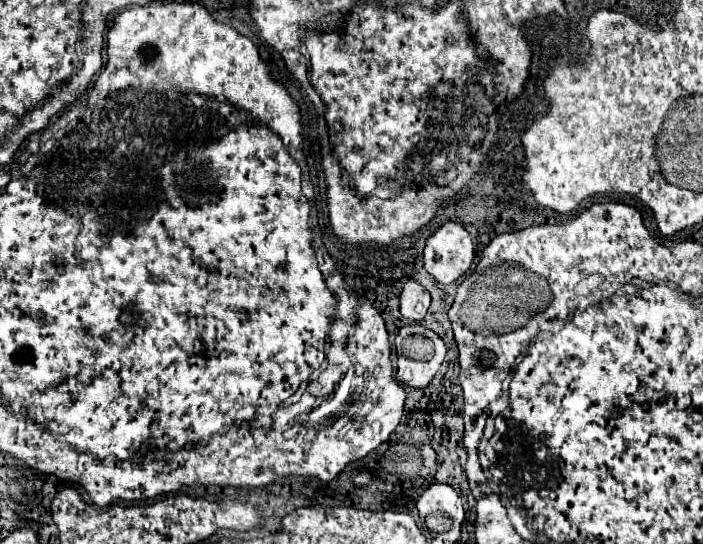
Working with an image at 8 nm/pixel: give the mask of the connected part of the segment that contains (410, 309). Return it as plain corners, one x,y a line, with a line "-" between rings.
408,280
400,292
400,312
404,318
408,318
410,322
422,322
426,318
430,306
430,294
428,290
414,282

